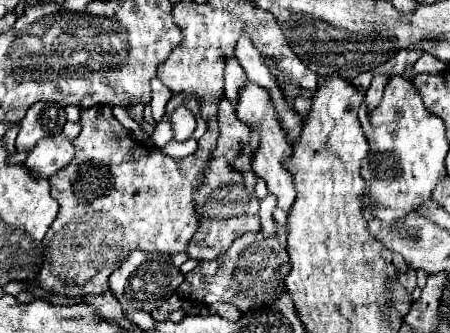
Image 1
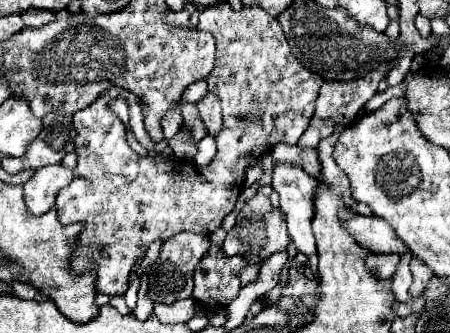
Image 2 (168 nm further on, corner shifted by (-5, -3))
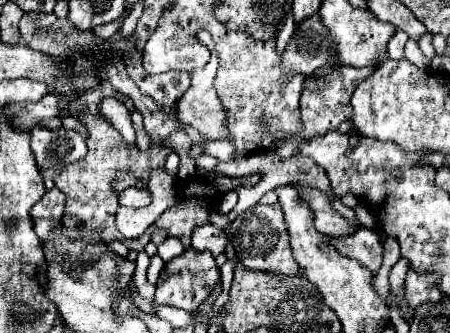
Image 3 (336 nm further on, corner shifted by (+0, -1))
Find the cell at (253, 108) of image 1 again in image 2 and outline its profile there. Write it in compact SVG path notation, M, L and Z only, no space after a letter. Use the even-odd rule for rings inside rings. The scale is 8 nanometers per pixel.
M276 163L272 189L280 195L280 209L286 213L292 243L296 245L296 249L300 253L304 253L308 257L310 267L314 269L314 279L316 279L318 257L316 257L316 241L314 241L314 233L312 233L312 193L316 193L316 181L300 167L294 167L290 163Z

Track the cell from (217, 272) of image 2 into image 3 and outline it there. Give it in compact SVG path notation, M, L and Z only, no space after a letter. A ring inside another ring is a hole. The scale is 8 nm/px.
M203 225L195 229L191 247L197 251L211 251L217 257L227 247L227 235L223 229L217 229L213 225Z

